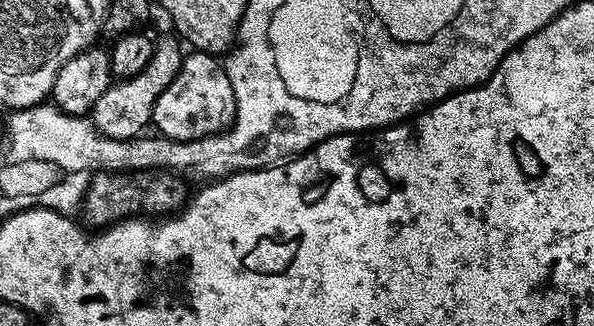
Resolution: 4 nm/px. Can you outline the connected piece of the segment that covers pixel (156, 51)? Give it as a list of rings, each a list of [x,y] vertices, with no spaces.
[[[163,35],[157,37],[151,53],[151,61],[143,65],[143,70],[135,73],[135,77],[130,79],[119,79],[110,82],[109,88],[103,93],[93,105],[91,112],[91,122],[101,134],[112,139],[135,139],[142,134],[141,131],[146,126],[150,126],[155,109],[155,101],[171,85],[181,68],[183,58],[182,44],[174,35]]]

